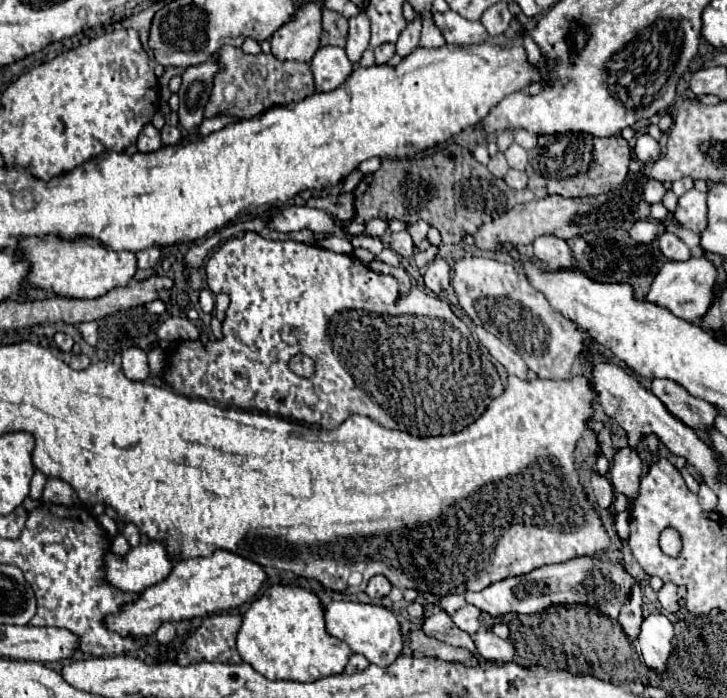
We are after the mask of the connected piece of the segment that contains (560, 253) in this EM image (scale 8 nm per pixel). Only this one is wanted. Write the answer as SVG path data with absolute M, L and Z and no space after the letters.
M541 235L533 241L533 255L541 261L547 261L553 269L565 269L575 263L567 241L557 239L555 235Z

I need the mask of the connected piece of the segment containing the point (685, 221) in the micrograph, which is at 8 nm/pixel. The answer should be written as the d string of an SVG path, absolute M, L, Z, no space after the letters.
M689 189L679 199L675 217L681 221L683 227L691 229L693 233L701 233L707 227L707 193Z

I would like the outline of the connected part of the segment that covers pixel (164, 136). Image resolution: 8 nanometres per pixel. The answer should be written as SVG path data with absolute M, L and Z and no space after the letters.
M165 125L165 127L161 129L161 141L163 141L163 145L175 145L175 143L179 143L179 141L181 141L181 131L179 131L179 127Z

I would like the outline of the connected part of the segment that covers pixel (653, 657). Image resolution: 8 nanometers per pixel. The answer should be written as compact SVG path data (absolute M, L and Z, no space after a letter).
M651 613L649 617L645 617L641 633L633 641L633 645L649 669L657 673L665 673L667 659L673 649L671 645L673 635L675 635L673 623L665 615Z

